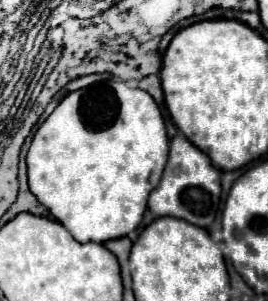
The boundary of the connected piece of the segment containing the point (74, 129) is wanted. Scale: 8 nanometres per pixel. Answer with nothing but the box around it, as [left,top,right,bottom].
[28,78,168,242]

